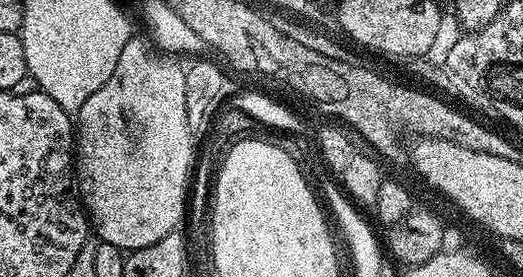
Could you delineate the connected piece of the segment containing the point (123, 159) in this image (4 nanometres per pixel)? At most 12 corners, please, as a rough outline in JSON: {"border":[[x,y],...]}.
{"border":[[131,36],[76,114],[93,232],[179,228],[194,169],[185,68]]}

